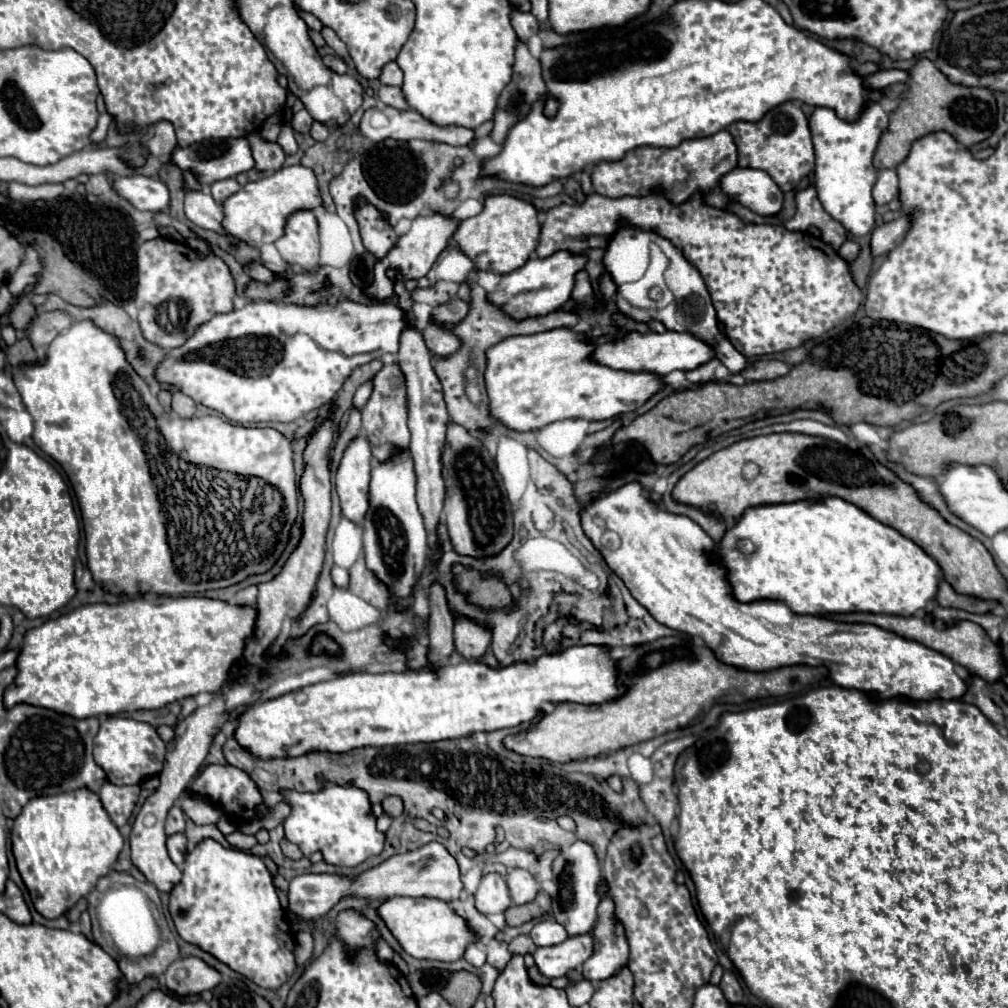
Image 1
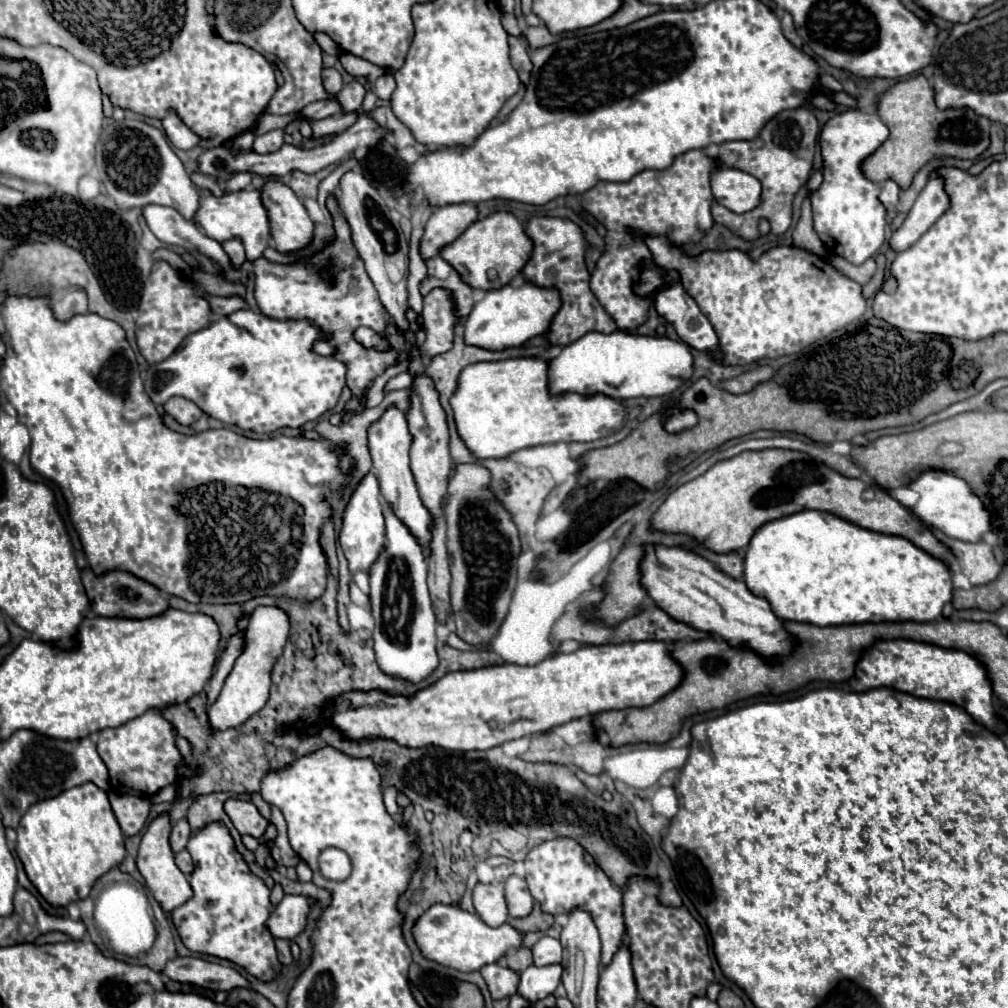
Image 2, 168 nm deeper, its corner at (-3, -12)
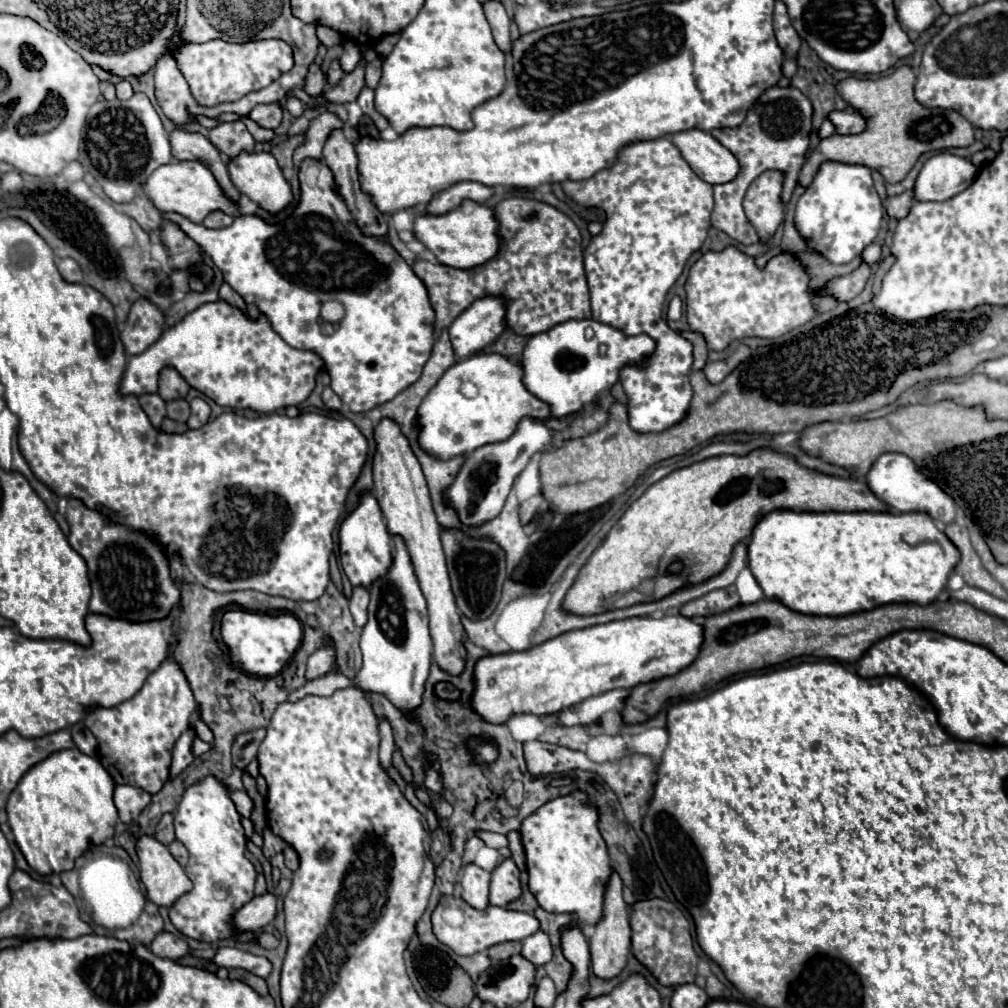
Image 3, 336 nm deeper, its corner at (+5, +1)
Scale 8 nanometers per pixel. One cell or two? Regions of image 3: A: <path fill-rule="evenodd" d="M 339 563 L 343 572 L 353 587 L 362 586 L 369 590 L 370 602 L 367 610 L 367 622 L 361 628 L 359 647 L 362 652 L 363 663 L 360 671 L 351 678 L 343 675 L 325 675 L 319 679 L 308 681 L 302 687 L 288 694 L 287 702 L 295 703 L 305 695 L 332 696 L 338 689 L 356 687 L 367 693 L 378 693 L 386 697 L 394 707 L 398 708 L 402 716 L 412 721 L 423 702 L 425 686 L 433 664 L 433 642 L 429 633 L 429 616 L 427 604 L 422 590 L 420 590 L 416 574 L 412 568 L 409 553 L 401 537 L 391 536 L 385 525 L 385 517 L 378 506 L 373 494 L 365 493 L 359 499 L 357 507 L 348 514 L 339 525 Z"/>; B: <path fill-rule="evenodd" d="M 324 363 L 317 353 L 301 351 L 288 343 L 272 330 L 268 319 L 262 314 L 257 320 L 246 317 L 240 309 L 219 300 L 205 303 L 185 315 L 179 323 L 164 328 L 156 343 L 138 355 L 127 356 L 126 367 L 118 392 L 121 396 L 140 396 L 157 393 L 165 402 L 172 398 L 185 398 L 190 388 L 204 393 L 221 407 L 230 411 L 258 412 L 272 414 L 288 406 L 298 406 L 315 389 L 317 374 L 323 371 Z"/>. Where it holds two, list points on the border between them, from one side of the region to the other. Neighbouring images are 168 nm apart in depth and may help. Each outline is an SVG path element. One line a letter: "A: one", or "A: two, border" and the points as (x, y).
A: two, border (391, 536), (394, 546), (391, 565), (385, 575), (380, 576), (369, 589)
B: two, border (191, 387), (173, 366), (166, 365), (157, 376), (157, 392)

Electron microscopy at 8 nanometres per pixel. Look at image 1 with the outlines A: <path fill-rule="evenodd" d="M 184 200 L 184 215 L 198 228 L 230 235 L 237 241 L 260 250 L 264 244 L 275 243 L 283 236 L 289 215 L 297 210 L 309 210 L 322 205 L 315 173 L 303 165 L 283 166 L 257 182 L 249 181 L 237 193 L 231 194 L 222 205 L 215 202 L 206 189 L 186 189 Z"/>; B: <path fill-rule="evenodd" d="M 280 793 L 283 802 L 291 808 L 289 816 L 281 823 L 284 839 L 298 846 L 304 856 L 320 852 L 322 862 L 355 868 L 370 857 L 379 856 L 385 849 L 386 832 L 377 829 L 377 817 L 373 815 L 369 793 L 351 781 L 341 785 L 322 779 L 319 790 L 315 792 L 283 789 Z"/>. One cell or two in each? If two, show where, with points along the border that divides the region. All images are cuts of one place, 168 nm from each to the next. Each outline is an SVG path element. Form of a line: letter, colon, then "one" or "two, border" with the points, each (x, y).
A: two, border (222, 205), (220, 225), (226, 234)
B: one

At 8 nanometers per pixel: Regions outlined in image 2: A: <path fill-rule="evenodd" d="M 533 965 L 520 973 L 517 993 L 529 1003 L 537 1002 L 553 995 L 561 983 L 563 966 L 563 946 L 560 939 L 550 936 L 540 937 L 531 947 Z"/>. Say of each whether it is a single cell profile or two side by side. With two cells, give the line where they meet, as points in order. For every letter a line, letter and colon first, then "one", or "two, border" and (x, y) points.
A: two, border (560, 963), (546, 965), (533, 965)

